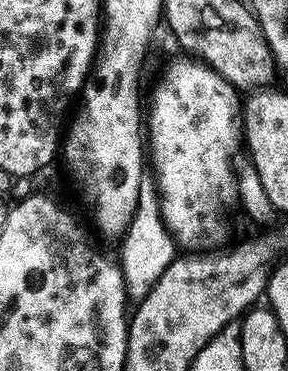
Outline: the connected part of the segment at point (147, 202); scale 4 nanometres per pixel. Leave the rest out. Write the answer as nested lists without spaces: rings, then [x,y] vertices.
[[[144,174],[141,178],[134,218],[123,235],[126,238],[121,248],[121,258],[119,257],[123,284],[126,286],[126,292],[130,299],[140,300],[147,296],[148,290],[158,282],[162,272],[168,268],[177,254],[173,246],[174,237],[169,233],[162,220],[161,198],[156,179],[152,175]]]

